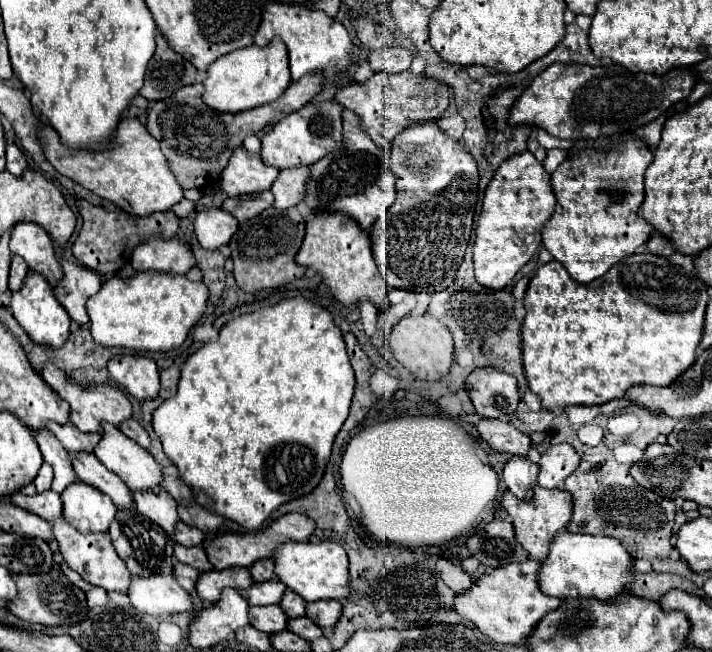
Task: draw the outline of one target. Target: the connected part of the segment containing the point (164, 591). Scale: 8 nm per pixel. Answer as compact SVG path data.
M132 576L128 598L138 612L162 616L192 610L190 596L174 576Z

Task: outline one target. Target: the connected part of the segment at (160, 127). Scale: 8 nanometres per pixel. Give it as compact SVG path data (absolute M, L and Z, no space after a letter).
M302 76L298 84L292 82L286 88L286 92L270 104L246 112L222 114L222 112L214 112L210 106L202 102L202 94L204 94L202 84L190 84L180 88L172 98L160 100L152 106L146 128L160 142L162 154L166 156L166 162L174 172L178 184L182 188L204 190L218 184L220 174L228 164L228 158L232 156L234 148L242 146L242 140L248 134L258 134L266 128L266 124L276 124L286 114L300 110L322 90L322 86L324 86L322 76Z

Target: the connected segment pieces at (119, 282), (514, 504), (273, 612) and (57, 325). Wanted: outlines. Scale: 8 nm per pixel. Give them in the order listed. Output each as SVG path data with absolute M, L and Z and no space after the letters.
M136 272L130 278L114 274L98 294L86 302L90 316L90 332L102 346L120 346L136 352L166 352L178 348L190 328L206 310L208 288L204 282L192 282L186 276L170 276L168 272Z
M538 484L532 486L532 498L530 500L520 500L514 498L512 492L504 492L502 496L502 508L508 512L508 516L512 518L514 530L516 530L516 540L522 544L522 548L536 560L544 560L548 554L548 544L554 538L554 534L562 528L566 528L566 524L570 522L572 516L572 496L566 490L558 490L558 488L542 488Z
M270 604L270 606L250 606L248 612L250 612L250 624L256 630L262 630L266 634L276 634L276 632L286 630L288 616L282 612L280 606L274 606L274 604Z
M32 270L26 274L22 288L12 294L10 310L36 344L60 348L70 336L70 316L68 316L68 312L64 312L62 304L58 304L56 296L54 296L54 288L48 284L48 280L42 274L36 274Z

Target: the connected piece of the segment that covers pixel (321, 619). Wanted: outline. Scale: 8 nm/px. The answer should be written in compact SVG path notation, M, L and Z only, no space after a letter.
M318 600L306 604L306 618L310 618L324 630L334 628L340 614L342 614L342 604L338 600Z

